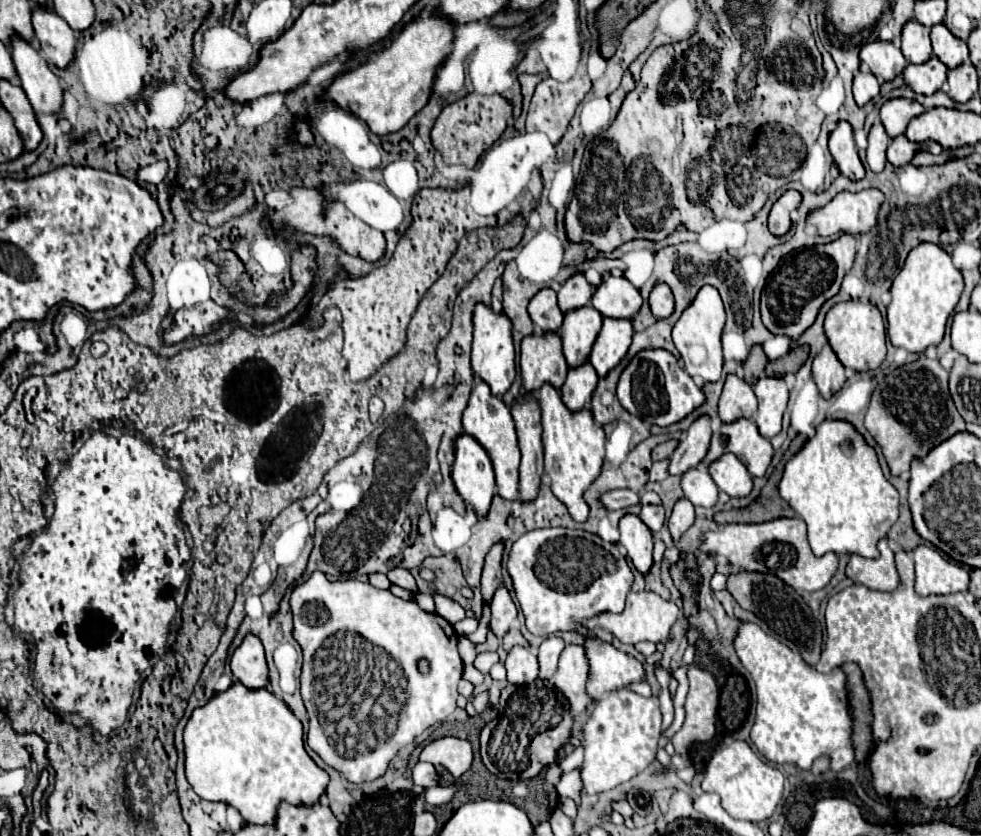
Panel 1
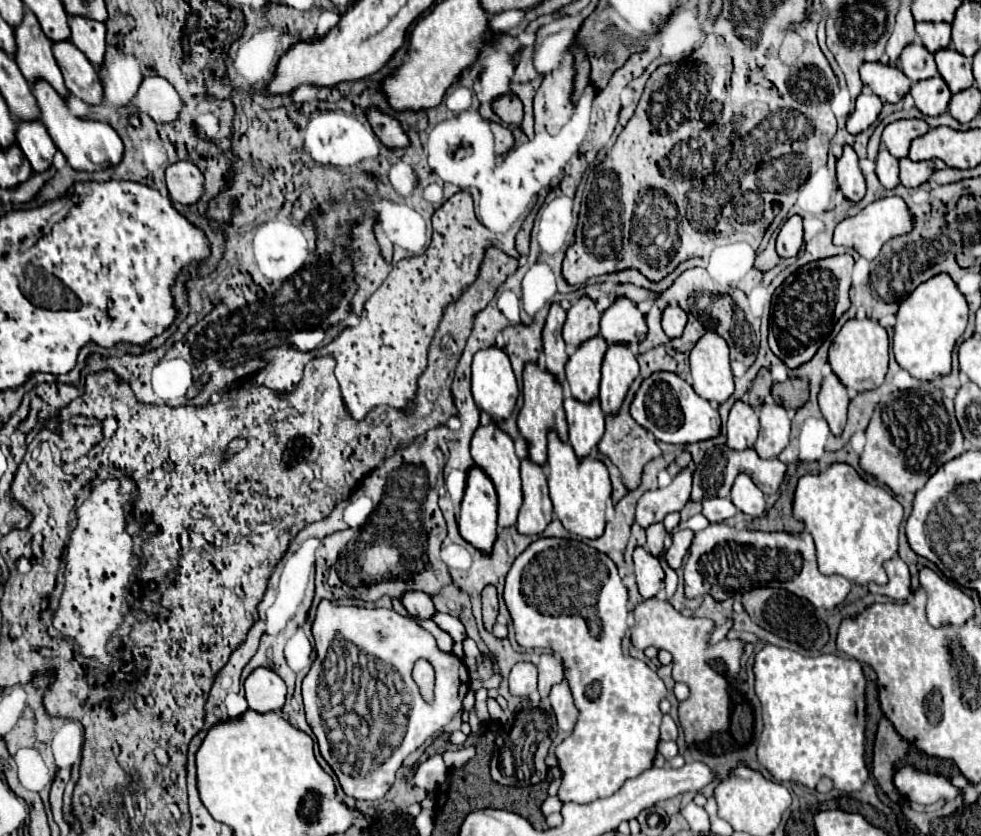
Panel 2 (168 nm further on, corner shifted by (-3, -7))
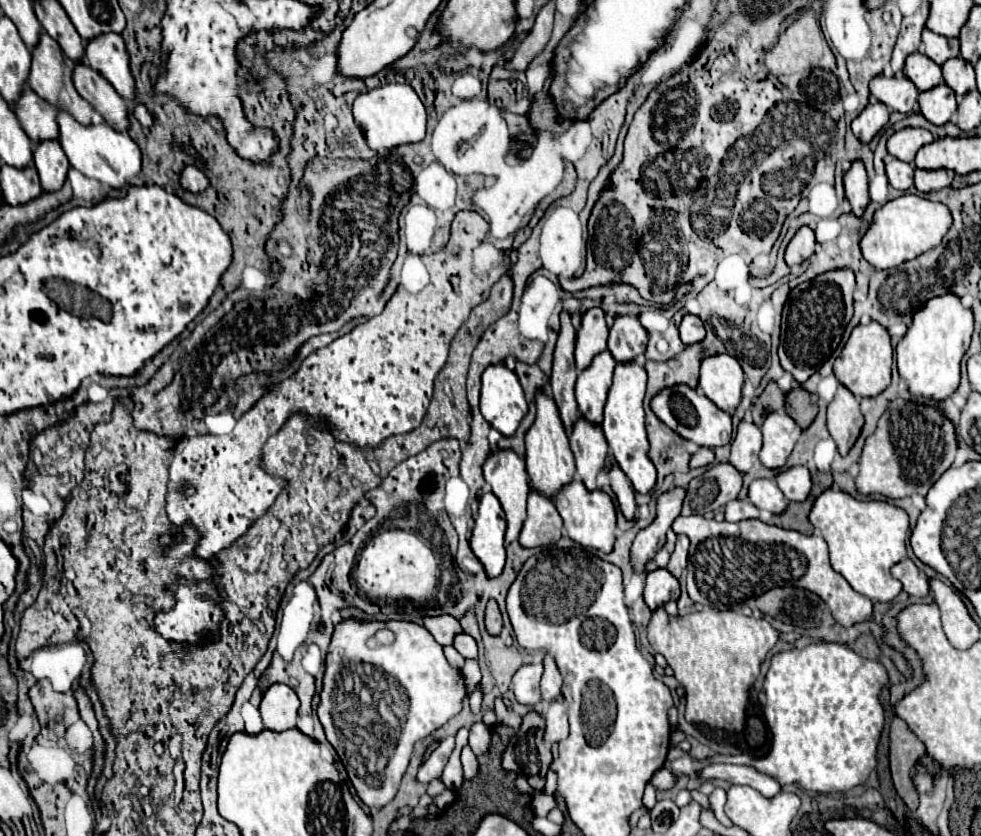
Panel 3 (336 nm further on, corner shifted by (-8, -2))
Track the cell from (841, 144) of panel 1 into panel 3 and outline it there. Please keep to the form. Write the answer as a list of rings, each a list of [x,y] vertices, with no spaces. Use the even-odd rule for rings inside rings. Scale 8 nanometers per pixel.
[[[855,160],[851,168],[845,172],[845,196],[855,214],[863,214],[865,206],[869,204],[867,192],[867,170],[861,160]]]

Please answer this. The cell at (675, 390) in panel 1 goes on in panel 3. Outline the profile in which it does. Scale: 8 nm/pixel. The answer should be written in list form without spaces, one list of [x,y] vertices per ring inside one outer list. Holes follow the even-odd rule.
[[[677,384],[677,386],[667,386],[663,388],[657,396],[651,400],[651,410],[655,416],[673,432],[679,436],[707,448],[715,446],[725,446],[731,442],[731,416],[717,408],[705,394],[699,394],[697,390],[689,388],[687,384]]]

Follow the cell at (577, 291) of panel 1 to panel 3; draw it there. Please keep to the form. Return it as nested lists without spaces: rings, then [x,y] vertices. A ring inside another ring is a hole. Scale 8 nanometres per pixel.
[[[589,308],[581,318],[581,328],[575,338],[575,362],[577,370],[589,366],[591,358],[607,350],[607,322],[601,308]]]

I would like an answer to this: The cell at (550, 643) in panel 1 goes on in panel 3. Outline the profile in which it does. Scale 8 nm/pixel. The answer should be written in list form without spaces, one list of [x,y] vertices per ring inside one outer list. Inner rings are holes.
[[[545,654],[545,672],[543,672],[543,678],[541,678],[541,698],[543,700],[557,700],[559,694],[561,694],[561,686],[563,686],[563,676],[555,664],[555,660]]]

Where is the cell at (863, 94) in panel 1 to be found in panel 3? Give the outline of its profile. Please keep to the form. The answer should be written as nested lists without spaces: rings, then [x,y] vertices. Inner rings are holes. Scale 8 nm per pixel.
[[[869,102],[865,110],[851,122],[853,134],[861,142],[869,142],[889,122],[889,110],[883,102]]]

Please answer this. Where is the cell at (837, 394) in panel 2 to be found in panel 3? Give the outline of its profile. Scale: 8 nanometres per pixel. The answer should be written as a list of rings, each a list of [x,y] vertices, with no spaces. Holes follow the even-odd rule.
[[[839,384],[835,398],[827,406],[827,428],[837,444],[837,450],[843,456],[855,444],[861,426],[863,416],[859,412],[859,402],[843,384]]]

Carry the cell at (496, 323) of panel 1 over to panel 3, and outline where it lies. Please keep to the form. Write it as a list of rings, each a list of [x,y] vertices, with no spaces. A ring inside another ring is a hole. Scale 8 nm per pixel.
[[[489,364],[481,374],[481,414],[505,436],[513,436],[527,414],[523,388],[513,370],[505,364]]]

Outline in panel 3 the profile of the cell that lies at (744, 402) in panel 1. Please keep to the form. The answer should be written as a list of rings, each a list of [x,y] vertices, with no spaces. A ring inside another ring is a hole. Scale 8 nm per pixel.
[[[741,420],[737,426],[737,436],[731,442],[729,462],[737,470],[747,472],[757,462],[759,450],[761,450],[761,428],[751,420]]]

